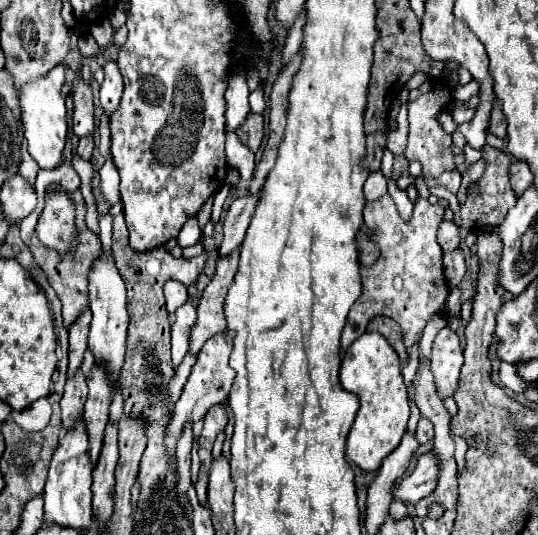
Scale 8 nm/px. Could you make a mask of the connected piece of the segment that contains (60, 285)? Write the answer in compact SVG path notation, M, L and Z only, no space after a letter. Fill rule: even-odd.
M81 191L73 193L73 201L77 205L77 221L75 223L77 223L77 231L79 231L79 247L73 253L65 255L65 257L59 257L55 251L43 247L35 237L33 237L31 247L29 247L31 253L33 253L33 257L35 257L35 261L47 273L47 279L49 279L51 287L55 289L57 297L63 303L63 323L65 323L67 329L75 323L75 319L77 319L77 315L81 315L81 311L89 309L89 281L87 281L87 275L89 275L91 263L101 253L101 241L99 241L99 237L93 231L89 231L87 225L85 225L85 201L83 201Z

